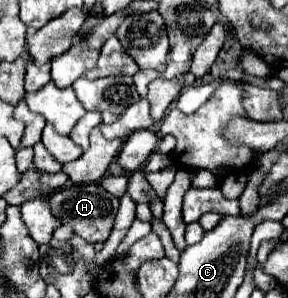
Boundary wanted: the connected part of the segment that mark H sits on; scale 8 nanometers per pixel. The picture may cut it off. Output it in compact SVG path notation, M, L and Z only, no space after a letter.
M80 184L56 192L50 198L50 208L52 214L62 224L68 224L80 238L88 240L90 244L96 244L96 242L106 242L112 232L114 216L118 212L118 198L108 194L100 184Z

